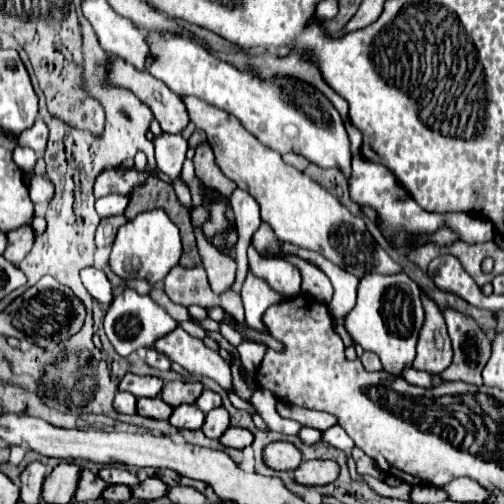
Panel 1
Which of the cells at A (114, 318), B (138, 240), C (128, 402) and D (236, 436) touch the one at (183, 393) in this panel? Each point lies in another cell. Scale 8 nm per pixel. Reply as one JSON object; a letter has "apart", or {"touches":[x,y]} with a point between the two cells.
{"A":"apart","B":"apart","C":"apart","D":"apart"}

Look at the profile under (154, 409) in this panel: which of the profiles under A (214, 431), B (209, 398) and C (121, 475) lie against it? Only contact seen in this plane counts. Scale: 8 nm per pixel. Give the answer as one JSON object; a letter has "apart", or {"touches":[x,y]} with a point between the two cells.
{"A":"apart","B":"apart","C":"apart"}

